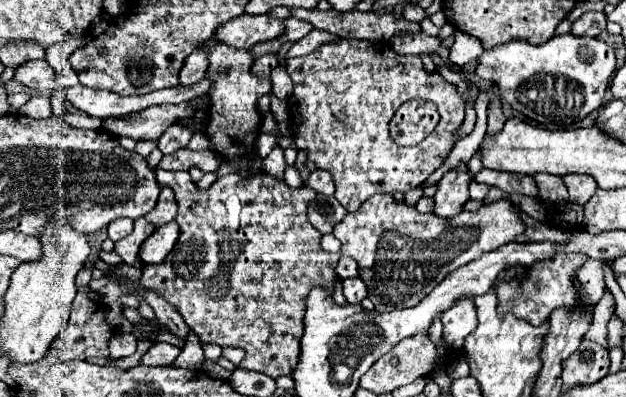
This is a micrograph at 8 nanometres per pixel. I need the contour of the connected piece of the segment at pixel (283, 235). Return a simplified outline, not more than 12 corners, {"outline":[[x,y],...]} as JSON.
{"outline":[[156,169],[182,233],[140,283],[274,379],[340,255],[310,187]]}

